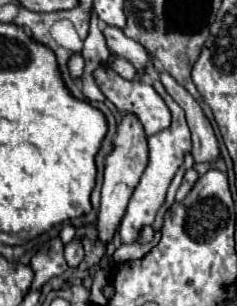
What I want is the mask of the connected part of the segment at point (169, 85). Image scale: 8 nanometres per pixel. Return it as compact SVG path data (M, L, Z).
M160 75L160 77L162 77L162 83L164 83L166 91L186 111L188 127L192 131L192 157L194 157L194 163L212 163L212 161L216 161L220 157L218 141L216 141L214 129L212 129L210 121L206 119L206 115L202 113L198 101L182 85L178 85L172 75Z

